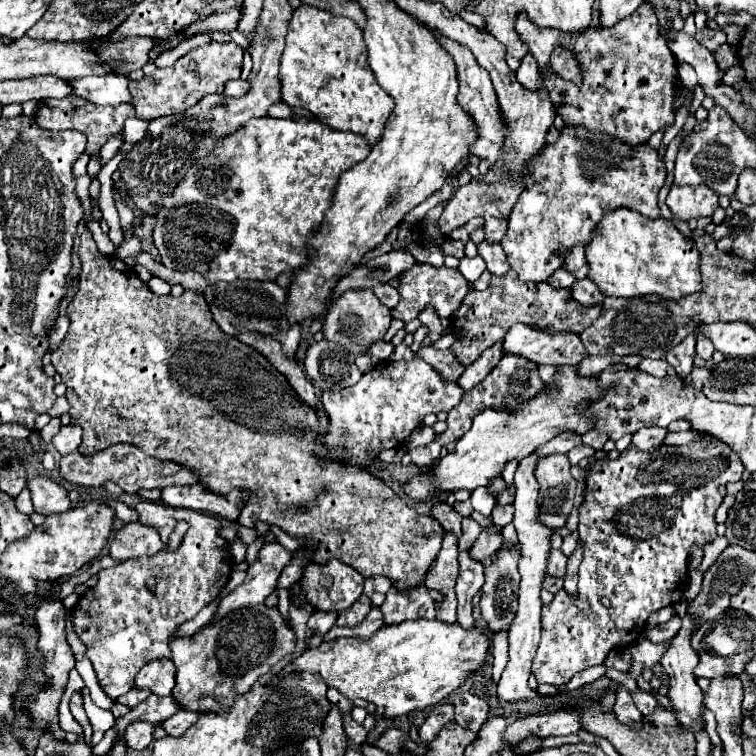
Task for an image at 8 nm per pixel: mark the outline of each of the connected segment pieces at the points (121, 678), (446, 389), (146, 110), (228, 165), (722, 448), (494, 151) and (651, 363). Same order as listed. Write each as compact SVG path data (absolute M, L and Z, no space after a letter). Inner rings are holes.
M139 502L135 510L139 512L139 522L155 528L163 542L167 542L167 536L181 518L189 522L189 532L173 552L161 550L153 556L125 560L115 568L101 570L97 586L89 588L71 610L75 632L87 648L85 654L93 662L99 686L113 700L133 688L135 674L147 662L171 658L171 632L195 618L201 608L217 598L223 584L229 580L229 564L233 562L227 540L219 536L221 522L215 516L195 510L177 510L159 502ZM149 578L155 580L155 592L149 592L145 586Z
M419 356L409 362L381 362L363 374L355 386L321 394L323 410L329 416L329 430L323 436L327 446L323 462L369 468L381 450L403 446L427 414L449 412L459 404L461 396L463 390L457 382L443 382L439 372Z
M211 42L209 46L201 46L191 50L183 58L179 58L171 68L157 68L153 74L143 80L131 80L129 90L133 96L133 104L137 110L137 118L153 120L169 114L179 114L195 102L199 102L207 94L223 94L227 80L237 80L241 76L243 66L243 50L235 44L219 44Z
M263 116L263 118L249 120L245 126L239 128L239 132L229 134L219 144L215 144L211 154L207 154L207 158L199 158L199 162L195 162L195 166L191 166L191 170L187 170L183 182L179 182L179 186L175 186L173 194L163 198L163 206L155 214L155 226L153 226L153 244L159 252L163 266L167 266L171 270L179 270L179 272L187 272L187 270L199 272L211 284L215 284L217 280L225 280L225 282L231 282L231 280L275 280L281 272L291 272L295 268L301 268L307 262L305 244L309 242L309 238L317 230L317 226L321 224L325 210L331 206L331 198L333 198L333 190L335 190L335 182L337 182L339 174L343 174L355 162L361 162L363 158L367 158L369 150L371 148L363 136L353 134L353 132L329 130L319 120L309 120L305 116L293 116L293 118L281 118L281 120Z
M703 434L701 440L689 442L685 446L661 446L655 454L643 454L641 450L635 450L635 446L625 448L619 458L609 460L597 460L595 466L589 470L587 474L587 488L585 488L585 500L579 506L579 536L585 542L583 544L583 562L579 566L579 596L577 598L569 598L565 594L565 590L559 590L553 598L553 602L549 606L543 606L541 612L541 642L537 648L537 654L533 658L533 674L537 678L539 684L553 684L553 686L563 686L567 684L577 672L589 668L589 666L599 666L605 662L607 654L613 648L627 648L631 646L643 632L645 632L645 622L647 618L657 612L659 608L671 606L675 602L679 602L683 598L683 588L685 588L685 580L687 580L687 558L689 558L689 548L693 544L697 546L705 546L707 542L717 538L717 522L715 522L715 510L719 508L723 496L719 494L719 486L725 486L729 482L737 482L741 480L743 474L743 464L739 462L739 454L735 454L729 446L725 446L723 442L719 442L719 438L711 438L709 434ZM603 598L609 598L609 606L603 604Z
M431 30L431 32L439 40L439 44L451 54L451 58L457 66L457 78L459 78L459 98L457 98L457 102L459 102L459 106L463 106L463 110L467 110L467 114L471 114L471 120L475 122L475 126L479 126L479 138L471 144L471 154L475 154L479 158L487 158L491 164L495 164L499 154L503 152L501 146L503 146L503 140L505 140L505 128L497 118L499 116L497 114L499 106L497 106L497 96L493 92L489 74L487 74L487 70L483 70L475 62L471 50L467 50L465 46L457 44L457 42L451 42L449 38L443 38L437 30Z
M643 358L641 366L643 372L655 376L655 378L665 378L665 376L675 376L677 372L673 370L673 366L669 366L665 360L651 360L651 358Z

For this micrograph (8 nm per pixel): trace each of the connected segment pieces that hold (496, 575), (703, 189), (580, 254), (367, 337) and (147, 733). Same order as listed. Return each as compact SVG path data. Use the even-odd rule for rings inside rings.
M507 524L503 530L503 548L495 554L495 560L485 568L485 584L483 584L483 596L479 602L481 616L487 622L487 630L493 634L501 628L509 628L515 612L517 612L517 592L519 592L519 570L517 570L517 560L519 560L519 542L515 538L515 528L513 524Z
M671 186L671 192L667 194L665 204L671 208L671 212L681 220L711 216L717 204L717 194L709 186Z
M575 246L569 250L567 258L563 260L563 266L561 268L567 268L575 278L585 278L587 276L587 262L585 262L585 252L583 252L583 246Z
M363 288L363 290L347 290L347 294L339 296L333 304L329 314L325 316L323 324L323 334L327 340L337 342L341 346L345 346L353 356L361 356L369 350L371 342L381 340L389 328L391 316L389 316L389 308L385 308L377 296L373 294L371 288Z
M131 722L123 736L125 736L125 742L129 748L133 750L143 750L147 748L151 742L153 742L153 730L155 730L155 724L149 724L149 722Z

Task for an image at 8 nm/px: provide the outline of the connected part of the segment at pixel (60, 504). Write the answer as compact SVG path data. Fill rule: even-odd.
M35 474L29 478L27 486L31 490L35 512L49 516L55 512L67 512L71 508L67 490L61 484L53 482L49 476Z

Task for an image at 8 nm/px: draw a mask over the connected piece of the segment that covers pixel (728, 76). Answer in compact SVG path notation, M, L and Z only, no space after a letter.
M736 64L727 70L722 78L722 81L730 86L734 86L739 81L743 80L745 72L740 64Z

